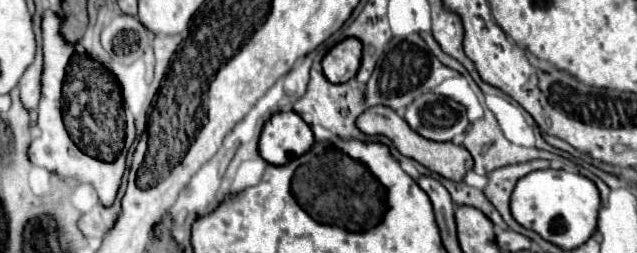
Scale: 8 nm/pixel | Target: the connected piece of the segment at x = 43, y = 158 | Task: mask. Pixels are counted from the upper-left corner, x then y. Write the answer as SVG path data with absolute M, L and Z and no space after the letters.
M45 32L45 36L43 36L43 52L45 52L45 70L43 70L43 90L41 90L43 94L41 94L41 102L39 102L39 120L37 120L39 132L37 132L35 140L29 146L29 160L35 166L43 166L47 170L59 172L63 178L73 178L73 180L79 180L79 182L91 182L95 186L101 202L105 206L111 206L111 202L113 202L113 198L117 194L123 170L126 169L126 152L136 139L134 119L129 115L123 115L125 141L117 160L105 162L105 160L97 160L97 158L85 156L85 152L81 152L77 148L77 144L73 144L69 132L65 130L62 110L62 87L65 82L65 68L67 68L67 64L71 60L71 54L77 52L77 46L65 44L61 40L61 36L53 40L49 36L49 32Z

